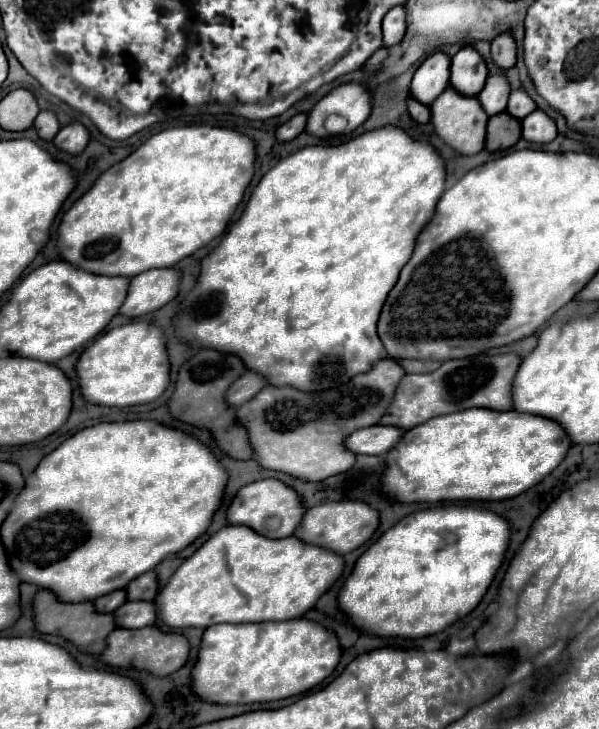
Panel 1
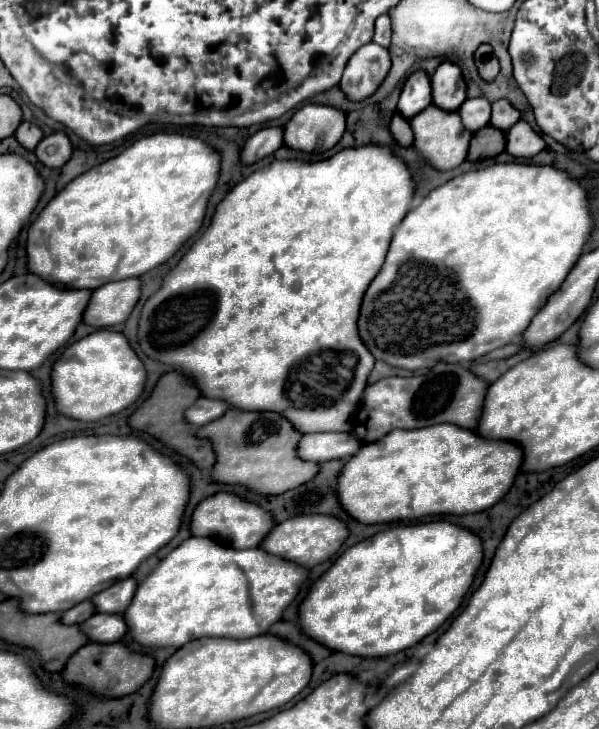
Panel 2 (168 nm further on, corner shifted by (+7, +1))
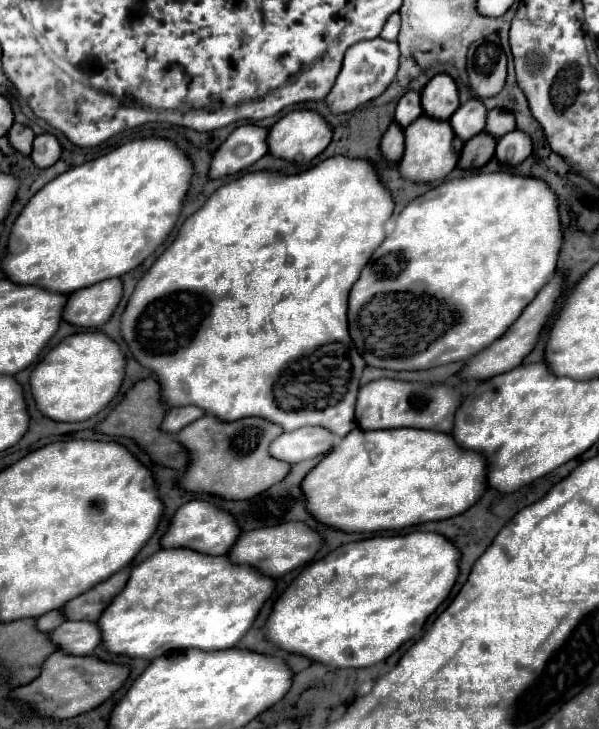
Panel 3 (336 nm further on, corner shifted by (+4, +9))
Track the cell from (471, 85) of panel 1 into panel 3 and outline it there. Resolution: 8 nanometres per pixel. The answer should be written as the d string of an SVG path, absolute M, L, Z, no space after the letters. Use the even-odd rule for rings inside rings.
M437 74L421 92L423 112L435 118L451 118L459 108L459 90L449 74Z

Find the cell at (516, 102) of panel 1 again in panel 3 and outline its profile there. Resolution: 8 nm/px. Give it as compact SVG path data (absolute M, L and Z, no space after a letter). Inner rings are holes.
M493 108L489 112L485 130L491 132L495 138L501 138L501 136L505 136L507 132L511 132L515 128L517 128L517 122L515 122L515 116L511 112L501 110L501 108Z

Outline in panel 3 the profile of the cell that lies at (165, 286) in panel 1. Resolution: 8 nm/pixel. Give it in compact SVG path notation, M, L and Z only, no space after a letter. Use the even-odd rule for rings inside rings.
M119 278L103 280L89 288L77 290L67 298L65 320L73 326L97 328L103 326L115 312L123 296L123 282Z

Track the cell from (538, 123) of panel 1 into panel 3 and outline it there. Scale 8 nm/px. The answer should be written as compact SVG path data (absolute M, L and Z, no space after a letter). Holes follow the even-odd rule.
M519 128L505 134L503 138L497 140L497 150L495 150L495 158L499 162L507 162L507 164L519 164L523 162L527 156L531 156L533 152L533 140L529 134L521 132Z

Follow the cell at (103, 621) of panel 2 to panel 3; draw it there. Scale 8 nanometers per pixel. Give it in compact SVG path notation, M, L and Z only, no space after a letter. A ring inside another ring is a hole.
M67 620L59 628L51 632L51 642L59 646L59 650L73 654L73 656L87 656L93 654L93 650L101 644L101 630L97 622L87 622L87 620Z

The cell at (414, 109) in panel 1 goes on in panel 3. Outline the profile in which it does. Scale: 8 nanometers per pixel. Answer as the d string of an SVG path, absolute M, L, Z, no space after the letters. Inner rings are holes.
M391 122L391 126L387 128L387 132L381 140L381 152L391 162L399 162L403 156L403 148L405 148L405 132L397 122Z

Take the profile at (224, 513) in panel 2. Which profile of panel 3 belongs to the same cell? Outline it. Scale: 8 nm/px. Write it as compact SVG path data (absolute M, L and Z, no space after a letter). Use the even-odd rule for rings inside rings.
M191 500L175 512L167 534L161 538L161 544L163 548L183 546L183 548L195 548L199 552L209 552L209 554L219 556L219 554L227 554L233 548L239 534L241 534L241 526L237 524L235 516L231 516L231 512L207 500Z

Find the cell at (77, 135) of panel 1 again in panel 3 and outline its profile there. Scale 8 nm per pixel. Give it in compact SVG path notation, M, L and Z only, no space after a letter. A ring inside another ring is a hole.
M41 134L33 142L31 158L33 158L33 162L39 168L49 168L49 166L53 166L61 158L61 152L63 152L63 148L61 148L57 136L53 136L53 134Z

